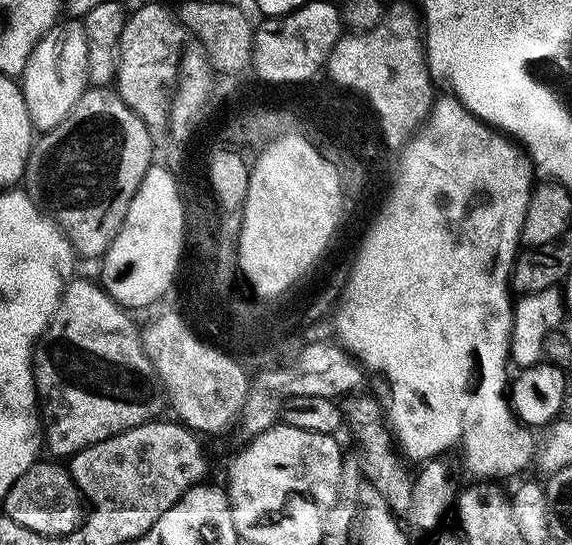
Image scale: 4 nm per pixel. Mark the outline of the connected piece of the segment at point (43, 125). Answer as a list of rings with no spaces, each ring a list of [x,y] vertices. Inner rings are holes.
[[[56,23],[41,38],[21,77],[23,97],[25,106],[29,106],[31,124],[43,134],[61,126],[61,122],[65,122],[65,118],[73,114],[73,106],[77,106],[77,102],[81,102],[81,98],[89,90],[87,32],[82,23],[63,23]]]

